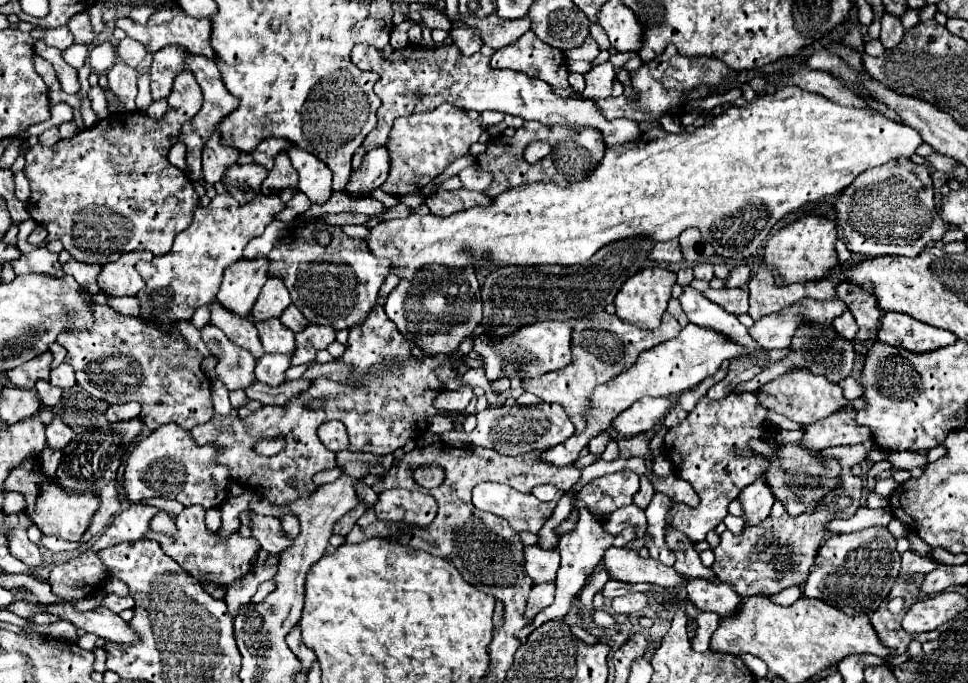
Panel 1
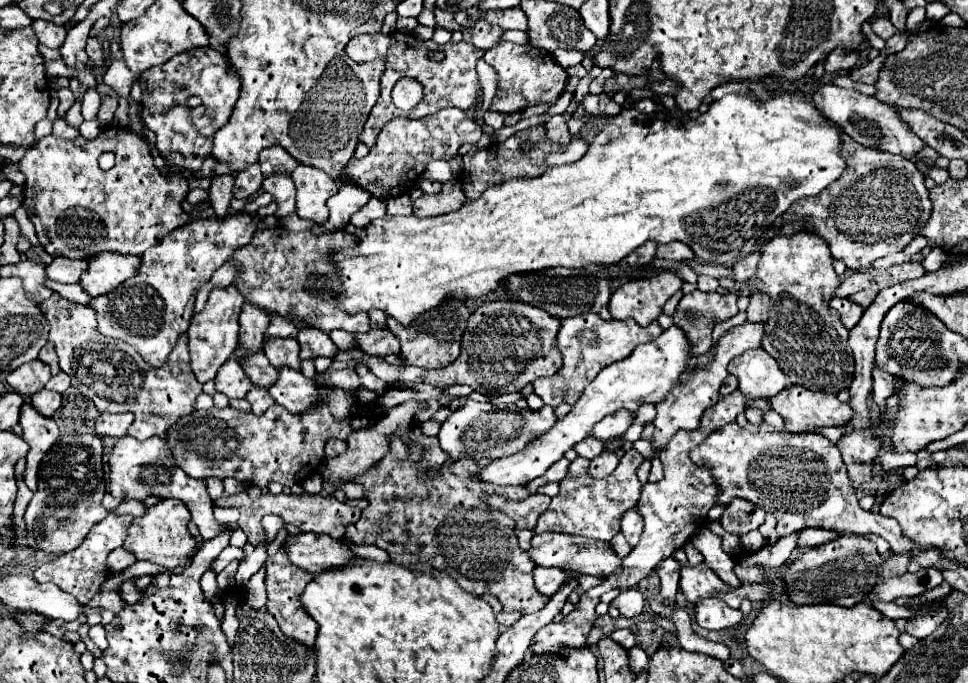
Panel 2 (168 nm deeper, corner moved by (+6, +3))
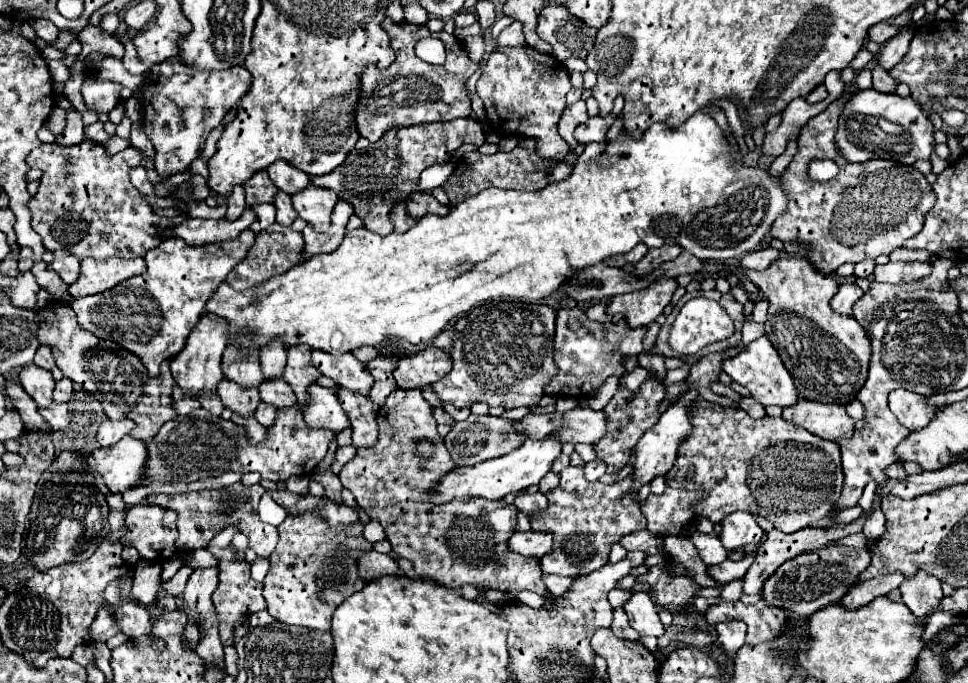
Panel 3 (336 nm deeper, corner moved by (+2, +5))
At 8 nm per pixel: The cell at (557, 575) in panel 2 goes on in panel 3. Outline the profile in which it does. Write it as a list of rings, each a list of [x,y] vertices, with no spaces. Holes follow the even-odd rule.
[[[568,466],[560,472],[560,484],[546,492],[548,510],[530,518],[530,526],[536,532],[548,532],[554,536],[552,552],[540,558],[544,574],[556,576],[584,576],[608,564],[608,554],[612,544],[620,542],[626,534],[646,528],[646,518],[636,504],[636,492],[630,492],[634,486],[634,476],[626,476],[614,484],[588,482],[582,468]]]

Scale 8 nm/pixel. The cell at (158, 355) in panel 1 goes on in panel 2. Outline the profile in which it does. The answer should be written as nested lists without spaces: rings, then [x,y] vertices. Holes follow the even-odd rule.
[[[52,294],[40,304],[40,310],[50,324],[50,342],[56,346],[60,358],[60,370],[72,378],[72,386],[90,398],[100,412],[132,412],[134,422],[128,430],[130,436],[146,440],[150,436],[164,438],[168,428],[176,424],[180,416],[188,416],[194,410],[196,396],[202,392],[202,384],[196,380],[188,364],[188,334],[184,332],[160,368],[152,368],[144,362],[140,352],[132,344],[122,340],[110,340],[98,332],[96,310],[92,306],[74,304],[60,294]]]

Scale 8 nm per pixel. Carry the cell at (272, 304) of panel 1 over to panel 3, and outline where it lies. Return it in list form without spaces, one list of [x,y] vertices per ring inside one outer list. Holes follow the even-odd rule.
[[[236,346],[226,348],[226,352],[222,356],[224,376],[242,388],[258,388],[258,384],[264,380],[258,358],[256,356],[238,358],[236,352],[240,352]]]

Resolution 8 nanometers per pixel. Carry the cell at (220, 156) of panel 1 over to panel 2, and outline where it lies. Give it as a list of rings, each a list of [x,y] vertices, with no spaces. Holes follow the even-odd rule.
[[[222,174],[222,176],[212,176],[212,186],[210,186],[210,204],[218,216],[226,216],[230,210],[230,198],[232,198],[232,186],[234,186],[234,176],[232,174]]]

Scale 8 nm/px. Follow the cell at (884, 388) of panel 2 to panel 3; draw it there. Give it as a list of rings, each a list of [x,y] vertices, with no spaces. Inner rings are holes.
[[[906,390],[890,392],[888,406],[890,406],[892,414],[900,420],[900,424],[904,424],[912,432],[928,426],[928,422],[940,410],[940,406],[928,404],[924,396],[920,396],[920,394],[914,396],[912,392],[906,392]]]

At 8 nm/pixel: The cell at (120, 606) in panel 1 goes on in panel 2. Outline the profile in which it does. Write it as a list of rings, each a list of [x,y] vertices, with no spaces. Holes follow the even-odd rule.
[[[128,580],[128,582],[124,582],[122,588],[120,588],[120,596],[122,596],[122,600],[124,600],[126,604],[134,604],[134,602],[138,602],[140,592],[138,592],[138,590],[134,588],[134,584]]]

